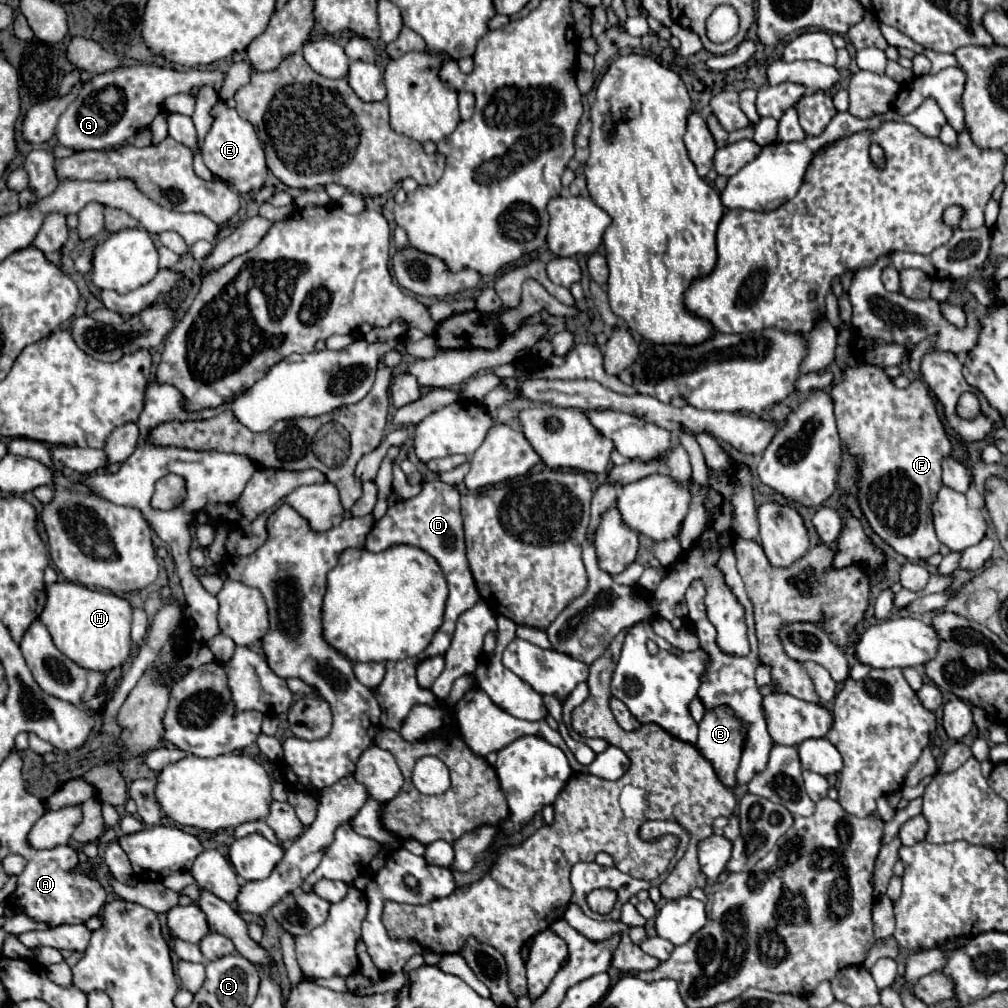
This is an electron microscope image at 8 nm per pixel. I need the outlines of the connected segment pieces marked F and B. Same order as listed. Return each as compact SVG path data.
M852 366L844 370L840 382L832 384L830 396L834 398L834 410L838 420L838 432L842 444L850 456L858 456L858 504L870 524L870 528L888 542L898 554L906 556L910 562L926 560L940 550L940 540L936 538L930 506L942 486L942 460L954 446L948 440L944 424L936 412L934 400L924 382L914 380L906 390L892 384L888 374L876 366Z
M720 706L708 710L698 726L700 726L700 734L696 742L698 750L704 754L704 758L712 762L724 786L734 790L736 786L734 772L740 762L746 724L740 718L736 720L730 708Z

